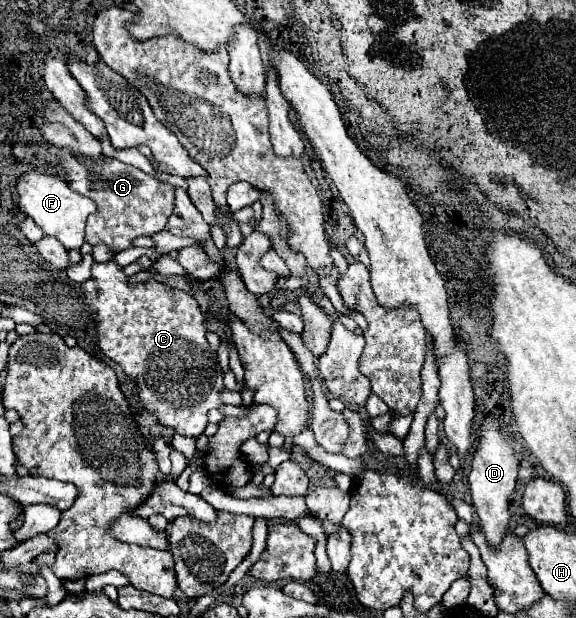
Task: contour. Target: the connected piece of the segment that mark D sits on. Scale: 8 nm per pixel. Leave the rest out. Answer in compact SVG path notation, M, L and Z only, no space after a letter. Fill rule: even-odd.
M488 416L486 422L482 424L480 444L472 458L472 470L468 482L470 482L472 506L480 520L480 530L492 548L500 546L504 534L510 530L510 496L516 486L516 476L518 476L518 458L510 448L510 444L504 440L496 420Z

